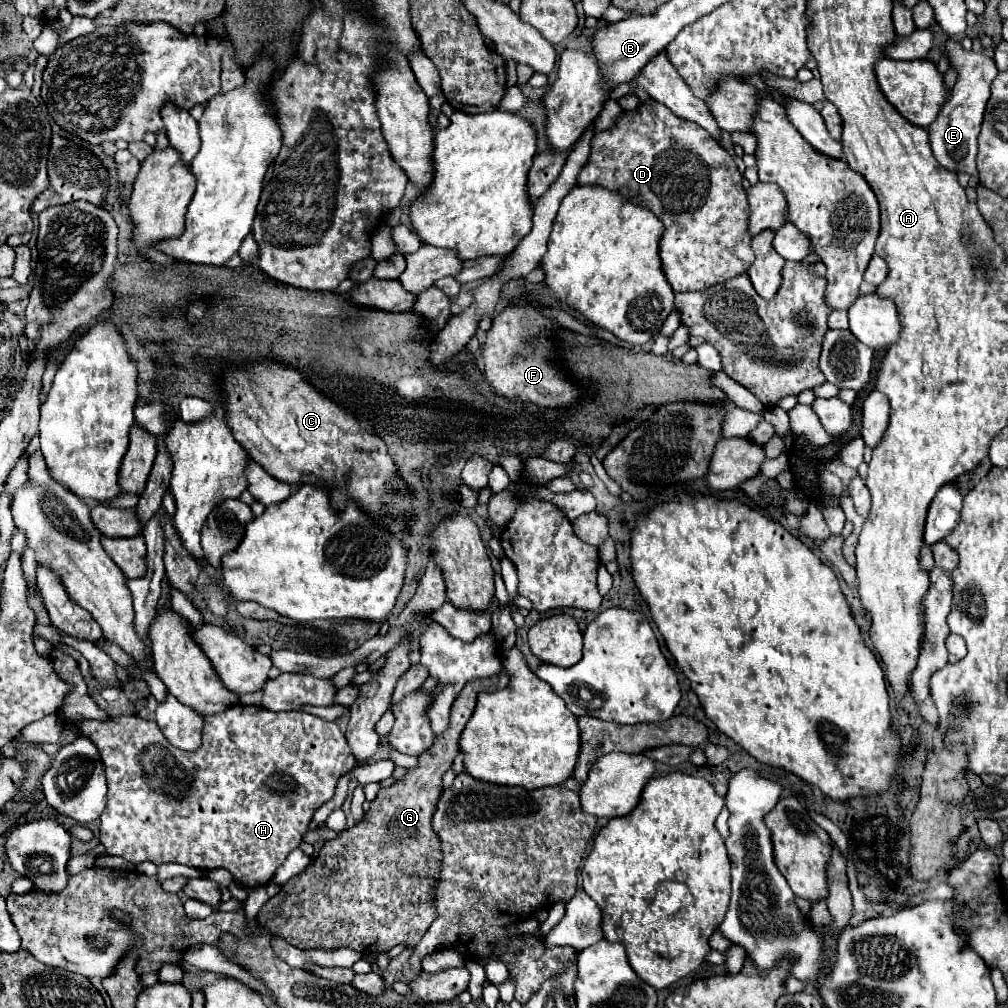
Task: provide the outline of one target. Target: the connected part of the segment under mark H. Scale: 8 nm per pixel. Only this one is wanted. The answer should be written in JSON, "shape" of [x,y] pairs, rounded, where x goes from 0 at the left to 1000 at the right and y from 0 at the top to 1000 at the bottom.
{"shape":[[[234,698],[234,700],[230,700],[230,702],[226,702],[218,708],[202,712],[200,740],[192,746],[175,744],[163,732],[163,728],[155,720],[155,716],[149,716],[149,714],[143,714],[143,712],[137,712],[137,710],[113,710],[107,716],[81,714],[75,728],[91,732],[91,736],[97,740],[97,744],[101,748],[101,756],[103,756],[103,764],[105,764],[105,772],[107,772],[107,798],[105,798],[103,808],[99,810],[99,835],[105,839],[105,847],[121,849],[123,853],[127,853],[131,857],[149,853],[155,859],[165,857],[165,855],[177,855],[177,857],[192,859],[192,861],[198,861],[198,863],[222,861],[230,867],[230,871],[236,877],[246,879],[246,881],[266,877],[266,873],[272,869],[274,861],[282,855],[286,845],[292,843],[300,835],[300,829],[306,823],[306,817],[308,817],[312,806],[331,790],[333,776],[353,760],[353,752],[351,752],[341,728],[333,720],[333,716],[323,716],[315,710],[310,710],[310,708],[302,706],[302,704],[296,704],[296,706],[266,706],[258,700]]]}

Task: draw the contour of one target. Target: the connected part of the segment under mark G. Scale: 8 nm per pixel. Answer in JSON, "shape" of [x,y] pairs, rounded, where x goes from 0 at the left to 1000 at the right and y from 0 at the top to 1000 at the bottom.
{"shape":[[[498,665],[490,673],[466,675],[448,698],[446,722],[438,730],[433,730],[429,744],[415,752],[415,760],[405,762],[401,772],[395,774],[393,778],[375,784],[375,790],[367,798],[367,804],[361,806],[359,815],[337,825],[331,833],[321,835],[312,857],[308,857],[300,867],[288,871],[280,879],[280,883],[258,901],[256,915],[264,919],[270,927],[280,929],[284,935],[298,942],[349,940],[357,946],[369,946],[399,937],[411,940],[427,921],[429,911],[433,911],[433,905],[429,903],[427,897],[429,879],[433,877],[433,867],[437,865],[438,843],[437,833],[433,831],[433,827],[429,827],[429,804],[433,802],[433,792],[437,792],[438,770],[442,764],[446,764],[448,754],[454,748],[454,734],[470,706],[472,690],[476,687],[490,687],[502,681],[504,681],[502,665]]]}

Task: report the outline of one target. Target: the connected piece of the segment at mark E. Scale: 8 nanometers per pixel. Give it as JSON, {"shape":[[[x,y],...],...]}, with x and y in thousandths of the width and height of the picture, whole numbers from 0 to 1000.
{"shape":[[[940,40],[938,42],[938,52],[942,58],[942,65],[948,65],[950,76],[946,87],[944,87],[944,97],[935,105],[931,117],[923,123],[923,145],[925,151],[929,153],[929,159],[942,171],[968,171],[968,151],[970,151],[970,133],[972,133],[972,123],[974,115],[978,109],[978,101],[982,97],[982,83],[990,75],[988,63],[984,58],[980,58],[974,52],[960,52],[956,50],[950,42]]]}

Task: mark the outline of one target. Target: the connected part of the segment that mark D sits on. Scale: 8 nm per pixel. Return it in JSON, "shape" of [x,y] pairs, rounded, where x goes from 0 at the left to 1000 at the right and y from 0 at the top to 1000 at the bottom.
{"shape":[[[641,99],[641,101],[635,101],[635,105],[631,109],[619,109],[617,113],[613,113],[613,117],[609,119],[609,123],[597,131],[591,131],[589,139],[587,139],[587,153],[585,153],[585,159],[583,163],[579,165],[579,169],[575,171],[575,177],[573,177],[575,183],[595,183],[603,188],[609,188],[609,190],[615,190],[621,198],[627,198],[631,202],[639,202],[643,208],[647,208],[657,220],[659,220],[659,234],[657,234],[657,240],[655,240],[655,256],[657,256],[657,266],[659,266],[659,272],[665,280],[665,284],[669,286],[669,290],[683,290],[683,288],[700,288],[702,284],[708,284],[708,282],[714,282],[714,280],[720,280],[724,276],[730,276],[734,272],[738,272],[742,268],[742,264],[746,264],[746,246],[744,246],[744,236],[742,236],[742,230],[738,228],[738,216],[742,216],[742,200],[738,198],[738,187],[736,187],[736,175],[730,167],[730,161],[726,159],[726,155],[712,143],[712,141],[706,141],[706,137],[702,137],[700,129],[694,129],[694,125],[690,125],[688,121],[679,121],[675,117],[669,117],[669,113],[655,101],[651,99]]]}

